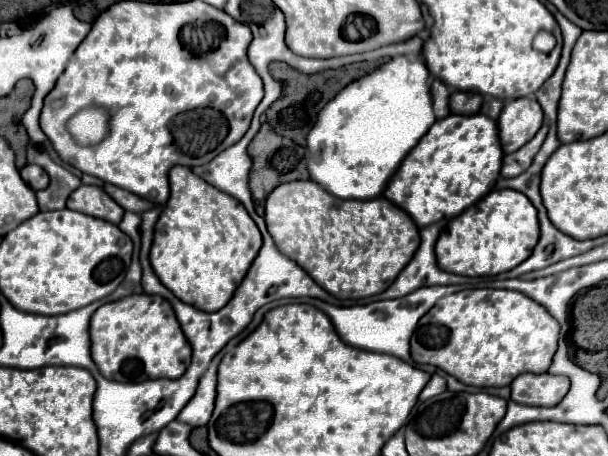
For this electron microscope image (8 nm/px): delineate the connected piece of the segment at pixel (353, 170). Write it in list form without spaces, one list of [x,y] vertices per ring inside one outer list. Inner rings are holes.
[[[393,57],[373,73],[349,83],[319,113],[307,135],[307,171],[315,183],[339,199],[377,199],[405,155],[435,123],[429,71],[423,61]],[[377,165],[379,169],[371,169]]]

